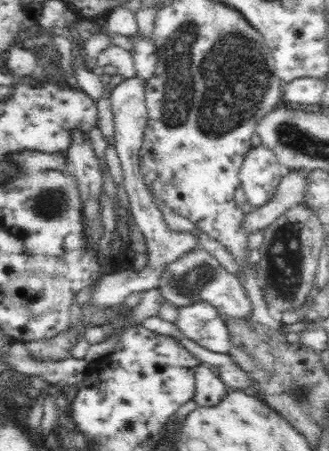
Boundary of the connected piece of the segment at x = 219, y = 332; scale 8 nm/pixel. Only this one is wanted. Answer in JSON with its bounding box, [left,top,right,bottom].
[176,302,230,353]

